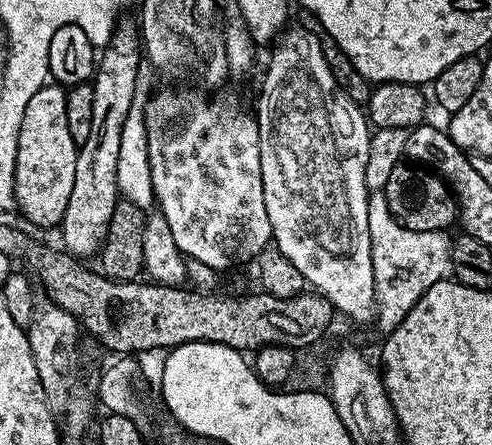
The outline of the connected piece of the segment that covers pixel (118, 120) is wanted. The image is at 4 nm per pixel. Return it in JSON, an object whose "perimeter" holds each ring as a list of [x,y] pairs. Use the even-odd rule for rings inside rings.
{"perimeter":[[[119,21],[114,27],[114,34],[110,38],[109,46],[101,51],[96,62],[96,69],[92,79],[94,88],[92,98],[92,136],[83,146],[78,147],[76,156],[76,180],[72,180],[72,196],[68,196],[68,208],[64,212],[60,223],[62,242],[65,253],[79,259],[87,260],[99,253],[102,241],[106,238],[108,224],[112,220],[112,212],[120,201],[117,186],[117,165],[120,155],[120,138],[124,129],[124,122],[128,119],[129,109],[132,108],[133,96],[136,95],[136,76],[140,64],[144,60],[143,47],[140,45],[139,27],[132,21]]]}

